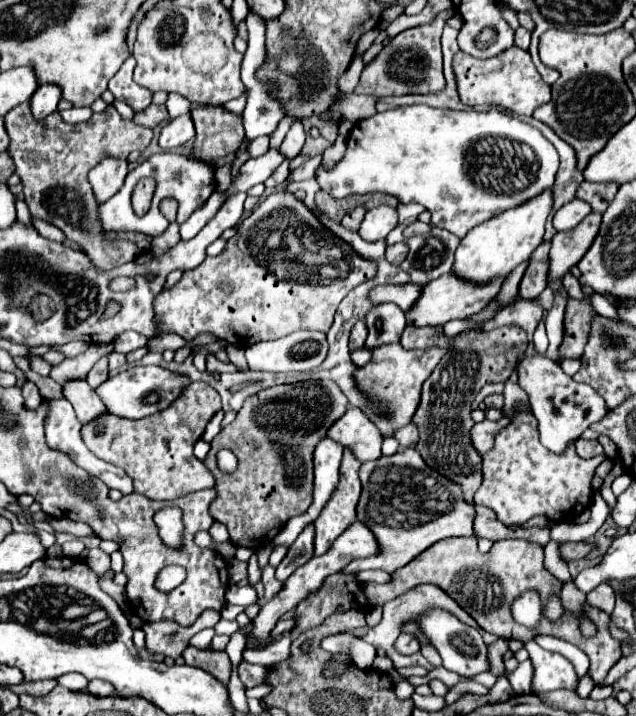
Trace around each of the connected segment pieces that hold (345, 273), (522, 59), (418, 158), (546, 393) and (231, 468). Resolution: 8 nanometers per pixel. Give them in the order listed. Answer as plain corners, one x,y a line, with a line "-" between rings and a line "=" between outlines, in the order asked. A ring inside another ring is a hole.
281,190
281,192
269,194
269,196
253,210
253,214
239,224
237,234
227,242
227,248
225,248
225,252
223,252
221,256
217,256
217,258
209,258
209,256
207,256
197,268
187,270
187,272
183,274
183,278
181,278
173,288
163,290
163,292
155,298
155,320
159,320
159,328
163,328
161,334
173,332
173,334
179,334
181,338
185,338
187,342
191,342
197,334
201,334
201,332
211,332
211,334
215,334
215,336
227,340
227,342
233,344
233,346
239,346
239,340
241,340
241,346
251,346
251,344
261,342
261,340
277,340
277,338
283,338
283,336
287,336
287,334
291,334
291,332
297,332
297,330
319,330
319,332
327,332
327,330
331,328
331,324
333,324
333,314
335,314
335,308
339,306
339,302
341,302
355,286
359,286
359,284
371,280
371,278
375,276
375,272
377,272
377,266
373,264
373,260
363,260
347,242
335,238
335,236
315,218
315,214
313,214
311,208
307,208
301,200
297,200
289,190
-
297,228
313,230
313,238
315,238
315,240
329,240
329,246
335,246
335,244
337,244
337,266
325,264
325,266
317,266
317,270
315,270
315,268
311,270
311,268
307,268
307,266
301,266
301,264
295,262
295,260
287,260
287,248
291,246
289,240
295,236
=
511,46
505,52
487,60
473,58
459,50
453,60
453,72
459,98
467,106
505,106
513,114
531,116
537,106
551,100
551,88
539,76
529,52
517,46
=
401,106
357,122
347,136
345,158
333,170
317,168
317,182
333,198
387,192
397,196
403,204
419,202
433,214
433,226
445,228
463,238
483,220
515,208
551,188
557,168
559,154
553,144
533,126
501,110
457,112
431,106
=
533,356
519,360
517,370
519,384
527,392
533,416
539,422
541,444
555,454
563,454
571,442
579,440
591,424
603,420
603,416
607,414
605,400
591,386
579,384
571,376
567,376
559,362
553,362
545,356
=
221,449
221,452
219,452
219,468
223,472
235,472
235,466
237,466
235,462
237,462
237,458
231,454
230,450

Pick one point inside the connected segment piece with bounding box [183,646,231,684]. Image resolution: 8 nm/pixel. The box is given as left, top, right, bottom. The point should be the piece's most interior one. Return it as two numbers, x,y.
217,664

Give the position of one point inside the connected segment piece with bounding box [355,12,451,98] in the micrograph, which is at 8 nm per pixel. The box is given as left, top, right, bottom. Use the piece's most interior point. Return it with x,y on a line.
412,64

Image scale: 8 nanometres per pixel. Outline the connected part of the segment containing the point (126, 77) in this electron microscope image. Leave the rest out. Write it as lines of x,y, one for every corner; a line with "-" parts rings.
131,56
121,68
119,72
109,80
109,90
113,92
113,96
117,100
123,100
127,102
133,110
141,112
145,110
149,104
151,104
151,98
153,98
153,92
135,84
133,80
133,68
135,68
135,58

